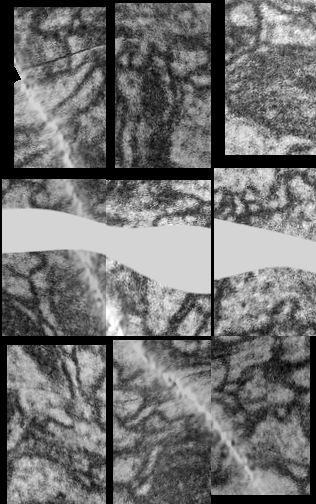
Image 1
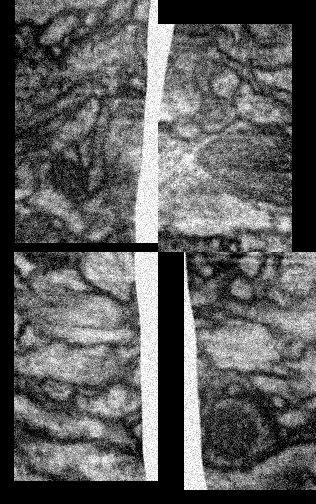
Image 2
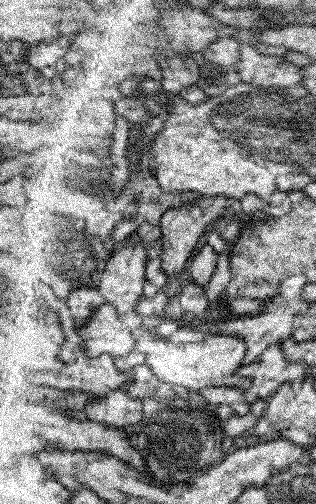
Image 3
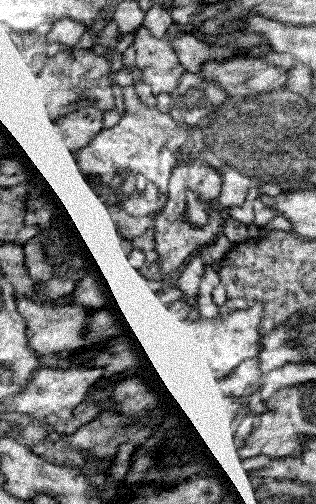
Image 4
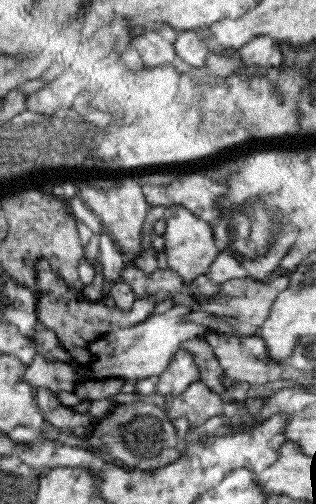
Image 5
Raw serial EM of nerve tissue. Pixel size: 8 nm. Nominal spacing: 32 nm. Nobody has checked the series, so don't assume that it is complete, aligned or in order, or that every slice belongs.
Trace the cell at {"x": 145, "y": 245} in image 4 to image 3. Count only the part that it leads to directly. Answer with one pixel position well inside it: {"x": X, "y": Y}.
{"x": 145, "y": 233}

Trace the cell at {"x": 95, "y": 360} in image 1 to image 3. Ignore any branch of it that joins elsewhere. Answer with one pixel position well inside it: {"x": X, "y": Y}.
{"x": 82, "y": 302}

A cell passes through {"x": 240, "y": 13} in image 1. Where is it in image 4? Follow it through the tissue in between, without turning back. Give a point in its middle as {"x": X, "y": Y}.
{"x": 193, "y": 53}

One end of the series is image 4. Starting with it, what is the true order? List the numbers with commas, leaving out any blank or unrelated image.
4, 5, 2, 3, 1

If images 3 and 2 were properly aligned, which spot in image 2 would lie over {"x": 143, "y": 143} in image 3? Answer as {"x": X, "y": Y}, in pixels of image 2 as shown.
{"x": 120, "y": 145}

